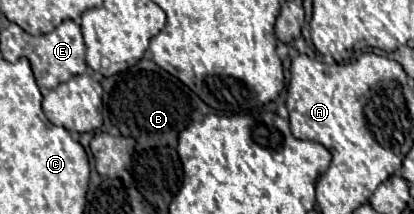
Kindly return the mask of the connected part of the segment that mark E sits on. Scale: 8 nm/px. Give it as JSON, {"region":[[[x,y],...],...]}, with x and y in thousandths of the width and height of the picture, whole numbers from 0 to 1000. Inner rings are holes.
{"region":[[[155,93],[140,131],[130,131],[121,159],[106,159],[106,168],[53,159],[53,168],[39,168],[39,178],[43,178],[43,206],[53,215],[53,252],[72,280],[87,364],[92,364],[92,318],[106,308],[106,393],[92,393],[92,402],[135,411],[140,393],[169,374],[174,355],[203,346],[208,318],[213,318],[208,280],[203,280],[208,215],[203,215],[203,187],[198,187],[198,150],[193,150],[193,121],[174,93]]]}

